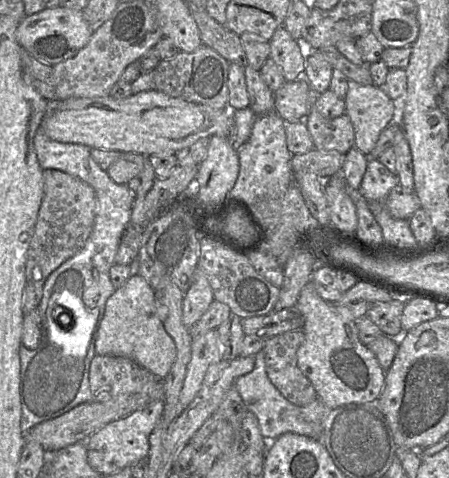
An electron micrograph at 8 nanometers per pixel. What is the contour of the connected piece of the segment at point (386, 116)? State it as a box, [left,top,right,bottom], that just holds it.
[344,79,396,154]

